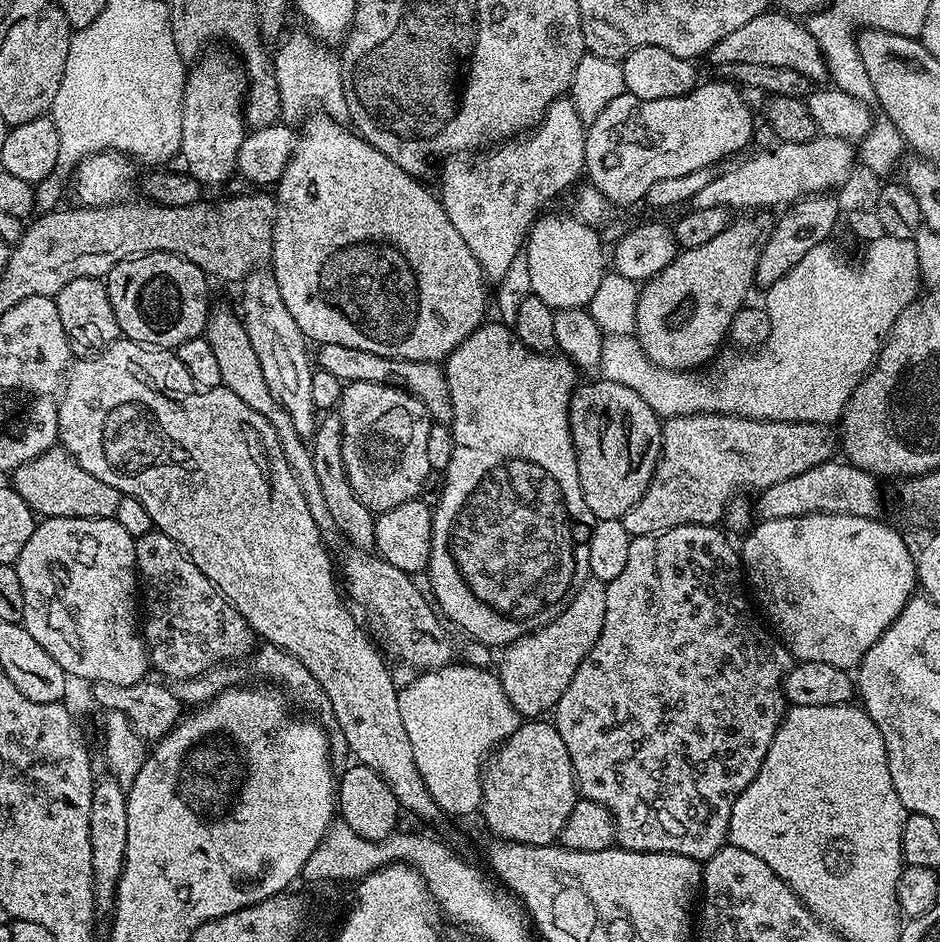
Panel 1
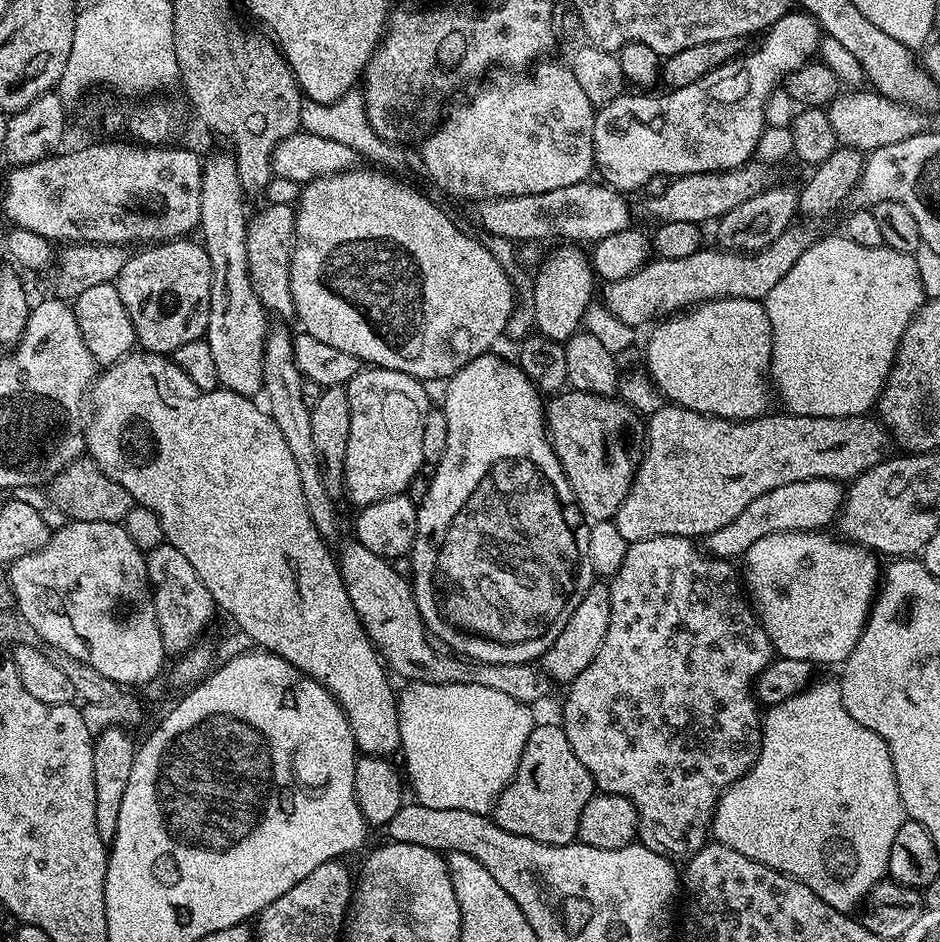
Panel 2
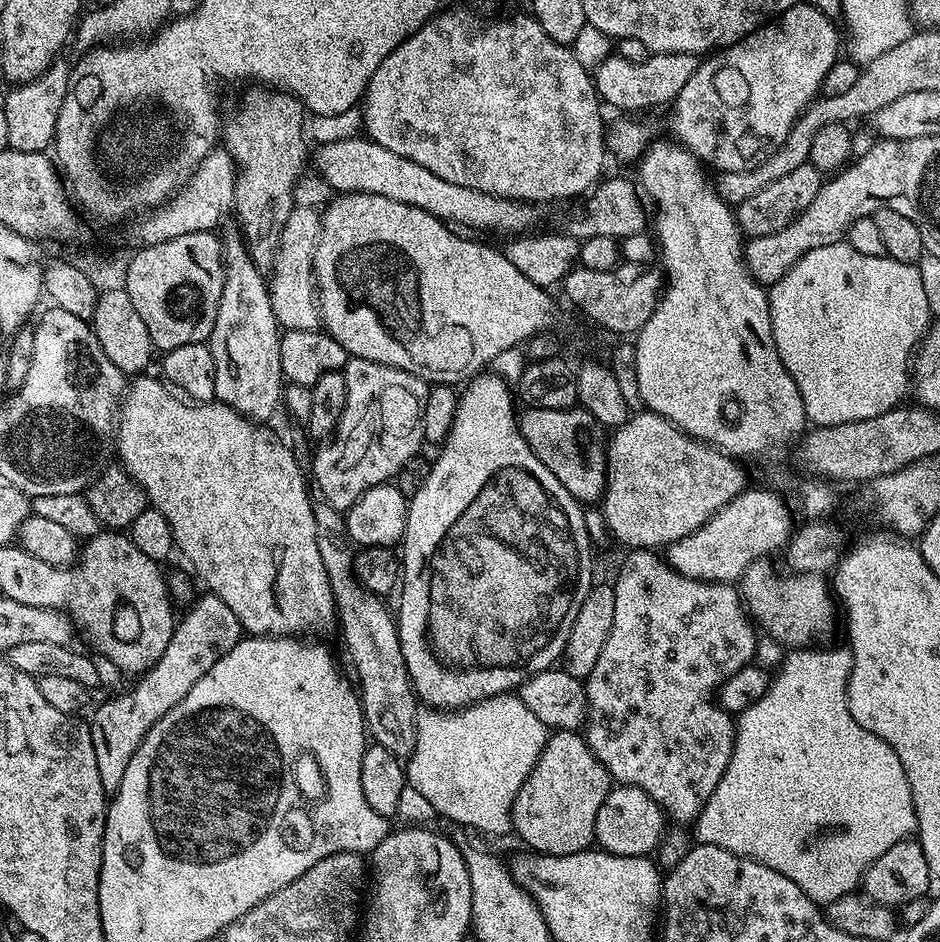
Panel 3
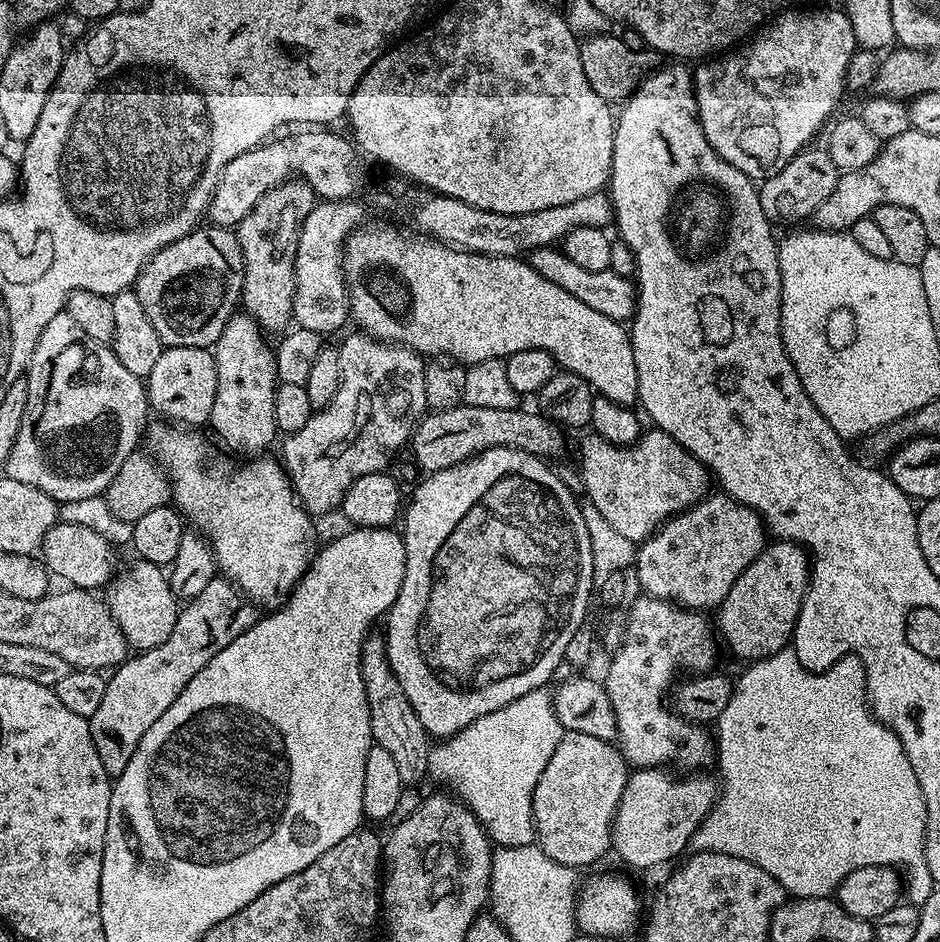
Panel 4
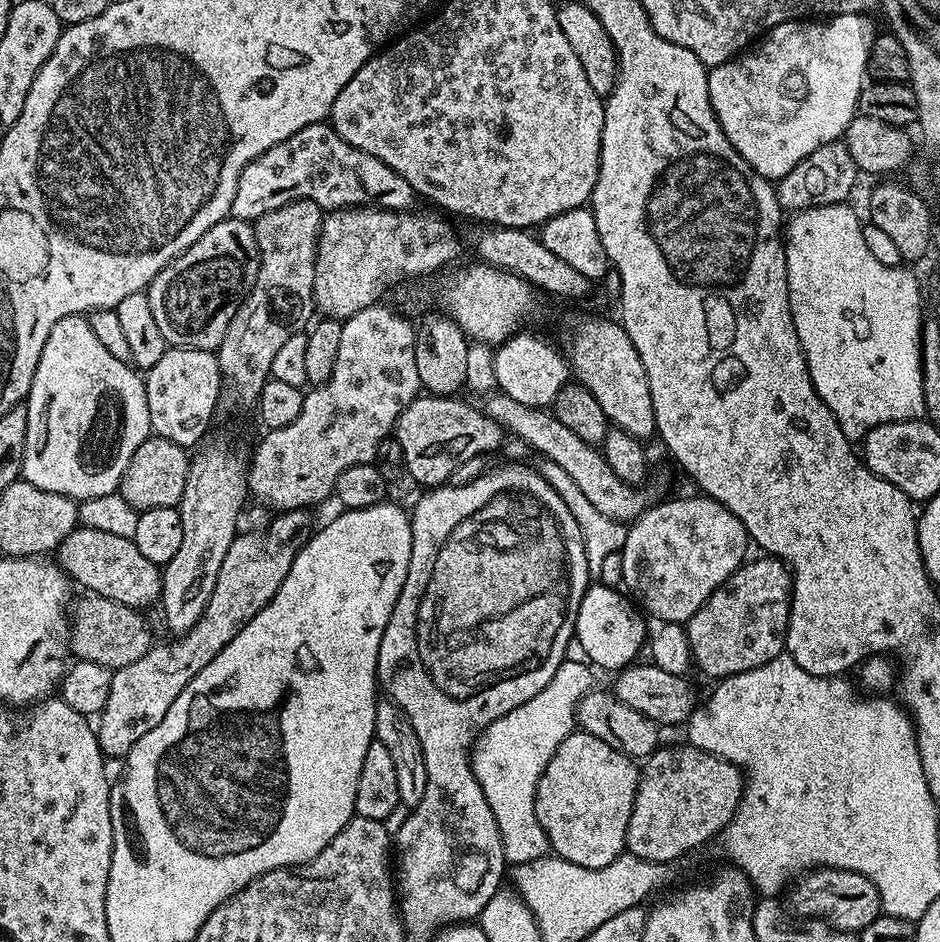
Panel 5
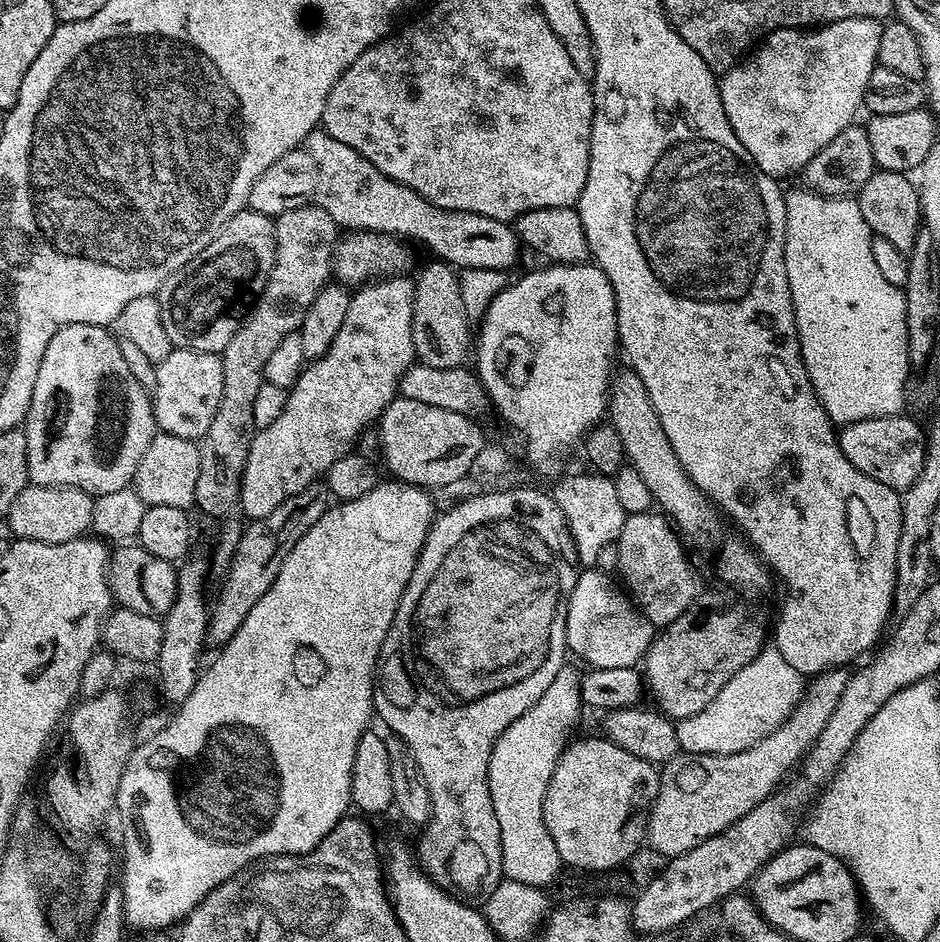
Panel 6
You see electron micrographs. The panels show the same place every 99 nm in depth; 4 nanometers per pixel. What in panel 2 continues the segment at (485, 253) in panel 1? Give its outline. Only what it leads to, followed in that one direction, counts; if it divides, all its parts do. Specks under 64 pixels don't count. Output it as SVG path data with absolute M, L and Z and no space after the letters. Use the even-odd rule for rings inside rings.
M548 62L537 63L523 74L500 74L492 88L474 93L469 104L450 109L444 125L442 120L439 127L423 137L420 160L429 178L446 195L481 202L501 196L541 194L546 190L582 183L593 175L597 109L586 98L567 63L544 63Z

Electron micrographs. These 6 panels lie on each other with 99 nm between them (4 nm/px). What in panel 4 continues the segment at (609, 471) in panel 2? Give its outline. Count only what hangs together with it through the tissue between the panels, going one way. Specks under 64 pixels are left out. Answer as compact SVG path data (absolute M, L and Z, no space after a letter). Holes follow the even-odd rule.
M463 403L450 410L429 411L416 425L416 431L412 434L412 456L424 474L431 474L460 464L488 448L517 448L541 458L562 455L565 433L561 425L539 411L527 412L526 408L521 406L510 410L482 409L480 406Z

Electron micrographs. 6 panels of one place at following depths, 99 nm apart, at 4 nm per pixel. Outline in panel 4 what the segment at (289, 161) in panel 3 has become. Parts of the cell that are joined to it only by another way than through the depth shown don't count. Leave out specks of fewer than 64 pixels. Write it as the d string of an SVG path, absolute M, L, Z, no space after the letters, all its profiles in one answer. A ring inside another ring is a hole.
M293 178L277 188L271 188L266 195L250 210L234 231L242 246L244 259L244 295L242 308L247 315L256 320L256 324L265 333L280 334L293 323L294 294L296 293L296 247L300 237L300 227L306 222L310 210L318 202L316 191L308 185L307 180Z

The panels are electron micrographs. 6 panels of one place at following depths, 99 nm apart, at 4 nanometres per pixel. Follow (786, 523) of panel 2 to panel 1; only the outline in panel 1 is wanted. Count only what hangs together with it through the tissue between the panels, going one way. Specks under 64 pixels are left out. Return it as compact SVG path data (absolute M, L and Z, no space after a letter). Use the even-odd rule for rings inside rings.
M840 458L827 460L803 474L796 474L794 478L786 478L786 482L778 482L763 489L759 493L760 498L754 502L755 515L760 520L794 518L811 512L875 517L879 513L876 511L880 508L881 481L872 473L841 460Z

